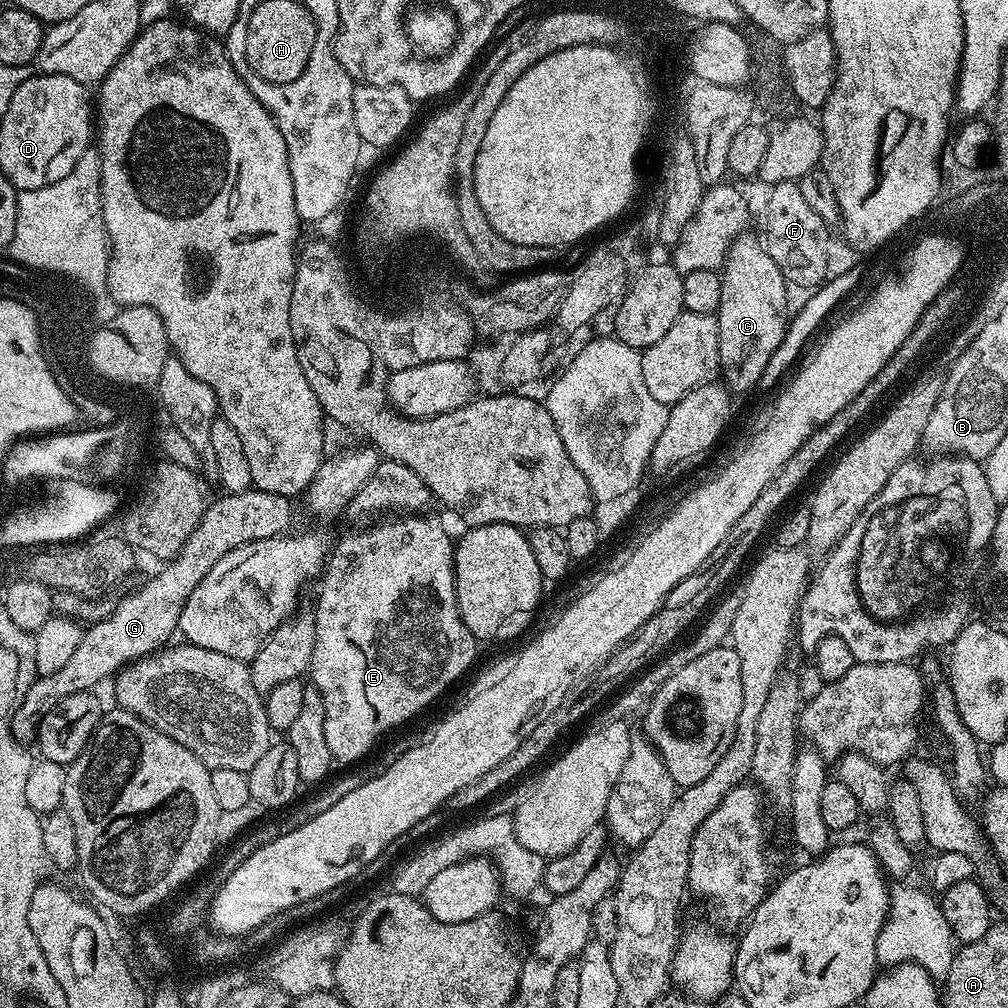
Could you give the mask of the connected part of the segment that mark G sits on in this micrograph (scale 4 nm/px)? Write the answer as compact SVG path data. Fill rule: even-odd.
M251 486L244 492L229 492L221 495L213 504L211 501L205 507L204 517L200 519L194 534L190 534L190 538L186 540L186 546L182 546L180 553L174 559L167 561L161 567L164 569L157 576L149 575L142 587L135 591L129 591L124 596L125 600L116 609L113 607L104 620L85 627L74 654L70 654L70 659L66 662L66 666L62 666L62 670L37 679L33 683L24 701L11 715L10 729L14 736L24 736L24 732L31 732L35 736L36 729L40 726L40 717L45 716L55 704L62 702L62 698L66 698L70 694L93 691L97 687L95 684L102 683L107 676L109 678L115 677L125 666L143 659L145 656L153 655L161 646L167 645L171 641L168 639L171 638L172 632L174 636L180 627L180 615L190 594L194 594L198 582L202 582L202 578L206 578L206 574L210 574L210 570L214 570L214 566L218 566L218 562L223 556L230 554L230 550L243 544L283 536L291 529L288 527L296 520L296 508L292 505L295 503L282 494L270 494Z

